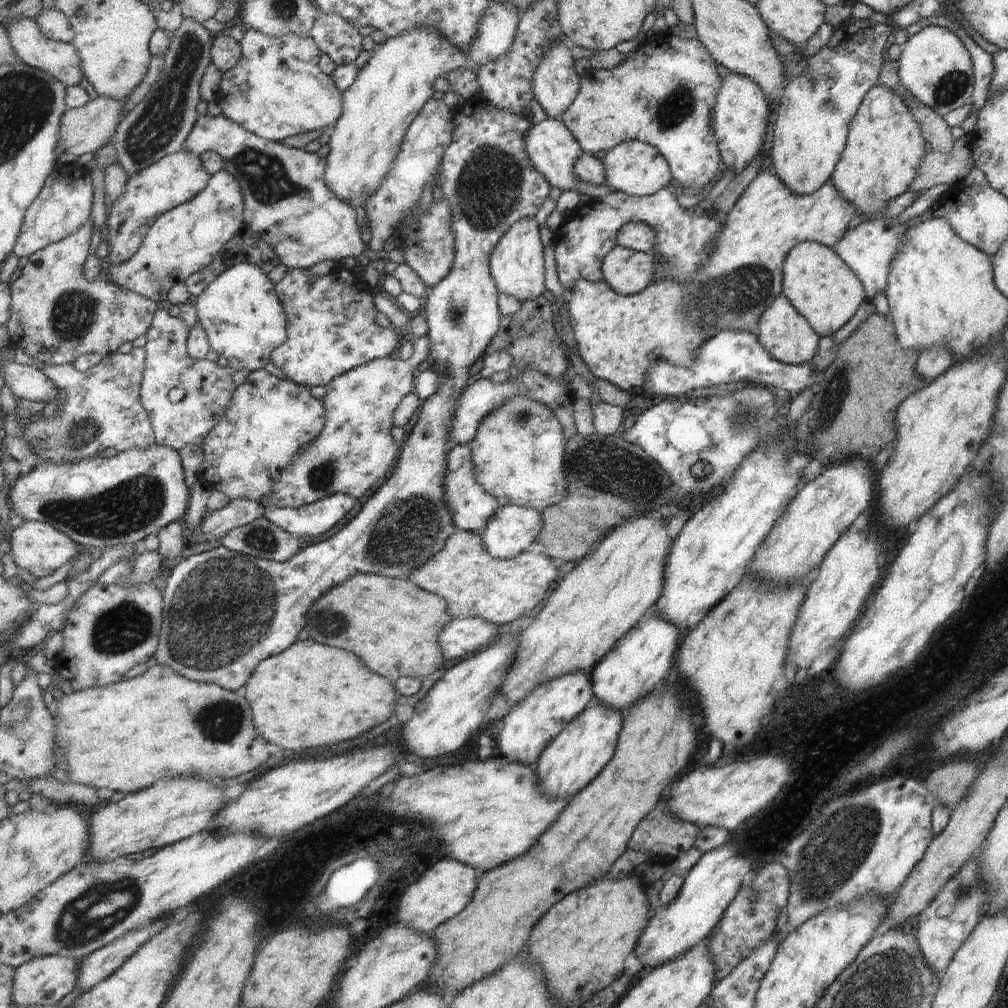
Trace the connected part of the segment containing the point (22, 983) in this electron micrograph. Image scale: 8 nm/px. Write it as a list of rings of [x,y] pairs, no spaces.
[[[44,956],[16,968],[13,1000],[17,1006],[48,1006],[57,1005],[67,994],[71,994],[77,986],[81,972],[81,961],[62,956]]]

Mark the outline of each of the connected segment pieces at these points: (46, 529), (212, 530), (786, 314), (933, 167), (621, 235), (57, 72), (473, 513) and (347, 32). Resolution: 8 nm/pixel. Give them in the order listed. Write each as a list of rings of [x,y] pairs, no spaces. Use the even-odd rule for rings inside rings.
[[[24,521],[13,530],[9,540],[10,550],[14,556],[14,562],[17,564],[21,572],[29,578],[37,578],[49,576],[65,566],[67,562],[72,562],[78,558],[76,542],[71,540],[67,534],[59,532],[53,528],[52,524],[41,523],[37,521]]]
[[[245,498],[232,500],[225,508],[208,511],[209,514],[202,522],[202,538],[214,547],[218,540],[227,536],[234,528],[251,524],[263,517],[266,509],[262,501]]]
[[[779,293],[779,296],[761,313],[755,335],[765,352],[775,360],[789,365],[808,363],[819,347],[819,336],[810,324],[791,306],[791,303]]]
[[[968,134],[955,139],[947,154],[928,150],[923,155],[915,178],[907,190],[911,190],[911,192],[919,190],[921,194],[935,185],[951,186],[953,183],[959,182],[962,176],[967,176],[969,168],[974,167],[971,150],[969,150],[970,139]]]
[[[633,221],[616,232],[615,245],[652,254],[657,246],[657,234],[649,223]]]
[[[21,16],[21,18],[13,18],[6,27],[6,31],[13,50],[16,50],[17,56],[25,64],[44,70],[47,74],[55,76],[57,80],[64,82],[65,86],[68,87],[80,85],[86,79],[83,66],[81,66],[81,58],[77,54],[77,48],[74,44],[63,43],[46,37],[35,17]]]
[[[469,444],[453,445],[447,459],[447,474],[445,475],[445,498],[453,510],[453,521],[458,529],[477,534],[485,532],[489,520],[501,510],[501,502],[489,494],[479,482],[473,464],[473,450]]]
[[[321,13],[310,35],[317,41],[322,54],[338,64],[353,64],[363,52],[363,36],[356,25],[338,14]]]

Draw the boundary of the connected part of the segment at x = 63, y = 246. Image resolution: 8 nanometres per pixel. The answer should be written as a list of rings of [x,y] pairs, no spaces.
[[[89,220],[79,232],[32,254],[22,268],[19,278],[10,285],[12,316],[6,328],[11,346],[22,348],[35,361],[43,362],[47,366],[72,364],[77,358],[91,353],[102,354],[104,357],[117,353],[119,346],[133,342],[135,338],[149,332],[156,312],[162,307],[157,301],[137,294],[133,290],[125,290],[106,277],[99,278],[97,281],[85,278],[84,268],[90,255],[93,225],[94,221]]]

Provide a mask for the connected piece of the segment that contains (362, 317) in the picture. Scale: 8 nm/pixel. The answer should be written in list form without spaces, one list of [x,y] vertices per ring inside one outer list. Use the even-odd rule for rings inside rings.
[[[288,269],[287,276],[276,284],[277,294],[284,303],[288,316],[288,339],[277,347],[270,361],[284,375],[307,387],[327,386],[338,376],[351,372],[354,368],[375,359],[383,359],[399,346],[399,336],[394,328],[385,328],[377,324],[377,309],[373,291],[363,278],[359,278],[354,269],[333,272],[326,276],[315,276],[307,269]]]

